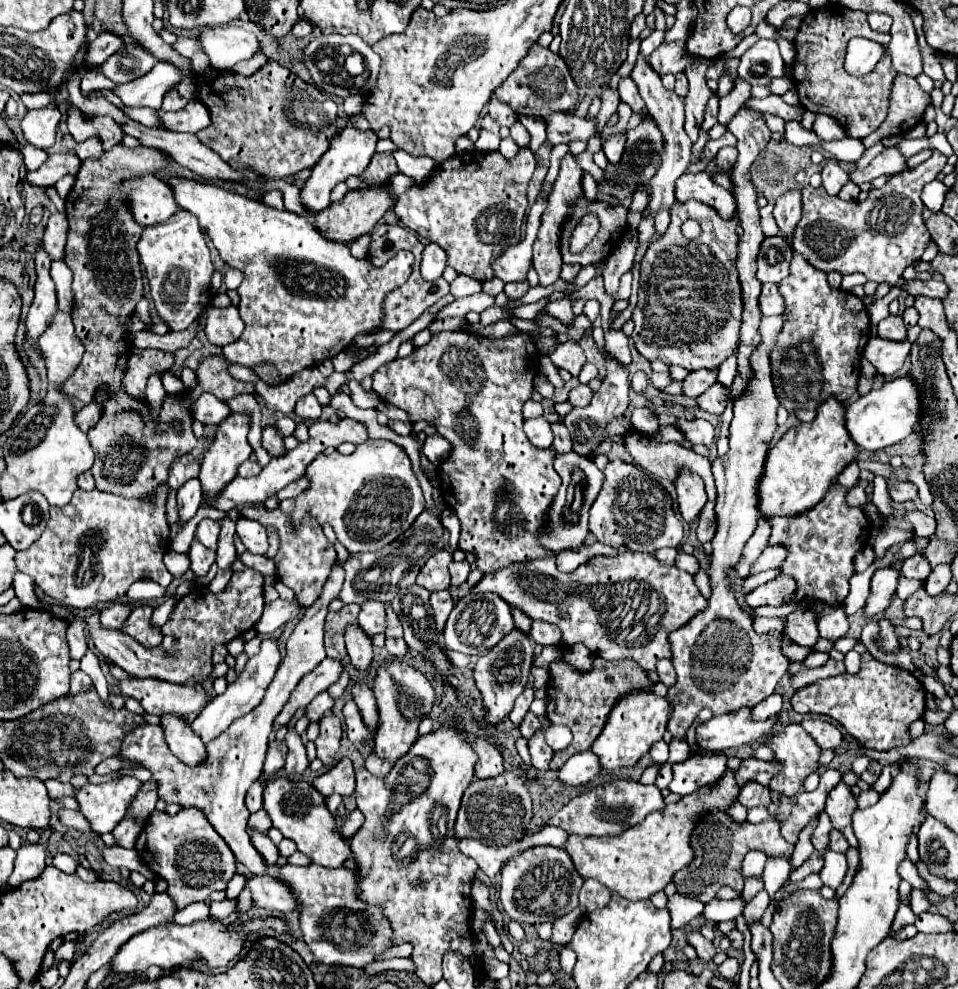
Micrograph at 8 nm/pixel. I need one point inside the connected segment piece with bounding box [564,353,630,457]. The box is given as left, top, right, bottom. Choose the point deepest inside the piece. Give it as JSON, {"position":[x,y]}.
{"position":[586,425]}

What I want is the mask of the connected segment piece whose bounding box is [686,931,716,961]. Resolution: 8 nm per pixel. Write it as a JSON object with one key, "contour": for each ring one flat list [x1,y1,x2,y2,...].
{"contour":[[690,931,690,933,686,935,686,941,688,941,688,945,692,945,692,947,696,949,696,955,698,955,702,961,712,961,712,959,714,959,714,955,716,955,714,945,712,945,708,939,704,939,700,933]]}

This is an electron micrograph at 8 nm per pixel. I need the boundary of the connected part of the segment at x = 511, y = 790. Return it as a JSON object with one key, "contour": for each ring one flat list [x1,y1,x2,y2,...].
{"contour":[[504,771,500,777,492,779,474,779,462,797,462,805,456,819,456,837,472,837,482,843,492,845,510,845,520,841,528,833,532,821,532,801,524,781]]}

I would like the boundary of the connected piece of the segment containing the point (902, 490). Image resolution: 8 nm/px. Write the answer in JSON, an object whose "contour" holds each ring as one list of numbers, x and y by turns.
{"contour":[[908,481,892,485,892,487,888,489,888,493,890,493,890,499,892,499,894,503,902,503,902,501,910,501,910,499,914,499,914,497,918,495,916,487,914,487,912,483,908,483]]}

